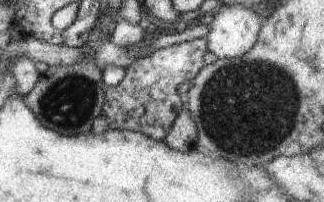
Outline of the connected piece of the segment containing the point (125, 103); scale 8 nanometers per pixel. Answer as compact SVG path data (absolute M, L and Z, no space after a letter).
M196 38L161 48L148 57L136 58L126 67L124 79L118 85L104 87L105 100L100 115L94 118L92 133L102 135L108 130L130 130L164 142L185 105L185 97L176 92L176 87L192 81L204 67L204 55L209 51L207 43L206 38Z

